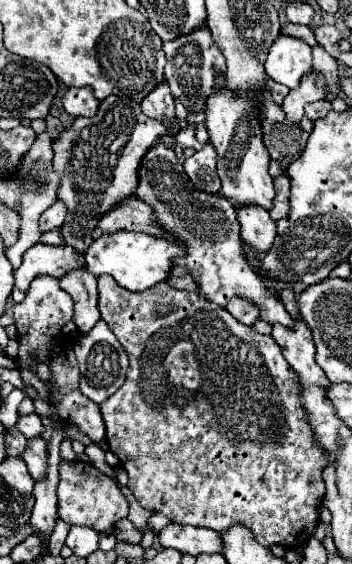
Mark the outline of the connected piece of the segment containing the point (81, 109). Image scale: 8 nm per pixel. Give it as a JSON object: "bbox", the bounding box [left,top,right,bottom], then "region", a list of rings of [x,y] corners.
{"bbox":[62,87,100,117],"region":[[[70,87],[62,97],[62,107],[72,117],[92,117],[96,115],[98,105],[100,103],[92,99],[92,93],[86,87],[84,89]]]}

